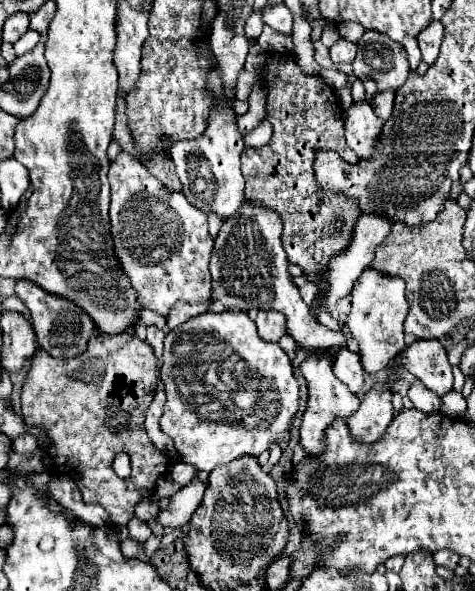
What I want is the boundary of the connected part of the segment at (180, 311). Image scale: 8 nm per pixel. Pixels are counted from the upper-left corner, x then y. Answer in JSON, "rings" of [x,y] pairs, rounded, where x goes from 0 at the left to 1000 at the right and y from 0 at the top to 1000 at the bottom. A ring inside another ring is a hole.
{"rings":[[[436,508],[436,511],[419,511],[419,514],[373,511],[373,518],[364,518],[364,521],[356,525],[356,531],[352,531],[352,552],[356,552],[356,555],[373,555],[373,552],[381,552],[381,548],[394,545],[398,538],[436,528],[436,525],[440,525],[440,514],[444,514],[444,508]]]}

